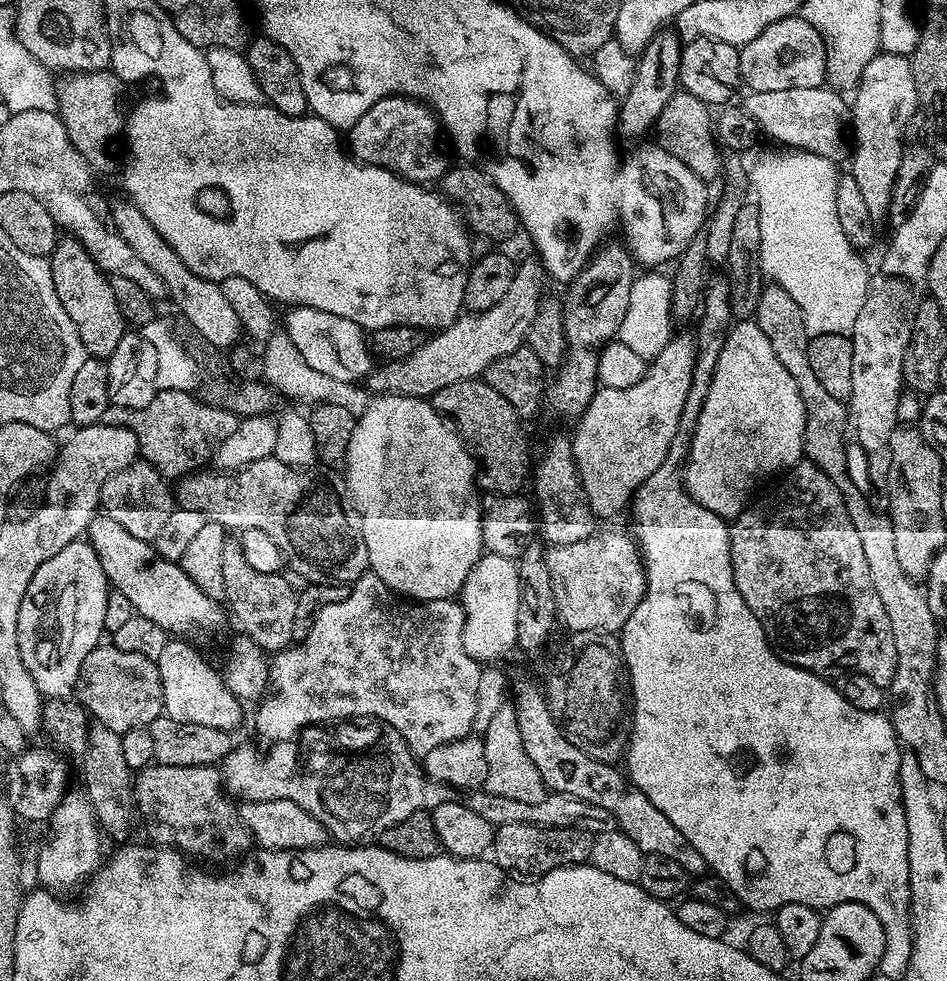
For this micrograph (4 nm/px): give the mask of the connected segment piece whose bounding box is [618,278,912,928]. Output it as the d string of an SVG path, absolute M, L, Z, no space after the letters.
M709 279L702 293L702 311L695 321L694 372L690 378L690 392L686 394L686 406L682 406L680 425L670 442L670 450L662 466L658 466L658 470L654 470L654 474L650 474L650 478L642 482L642 486L636 489L636 495L630 501L632 520L637 524L634 540L637 545L642 546L644 573L648 585L642 602L638 602L634 614L630 614L624 631L618 636L626 676L630 681L630 735L626 753L626 775L634 786L638 786L638 790L642 790L642 794L646 794L646 798L650 798L650 802L654 802L654 806L658 806L658 810L662 810L662 814L666 814L666 818L670 818L670 822L674 822L674 826L678 826L678 830L682 830L686 842L690 842L690 846L694 846L694 850L702 854L711 875L717 876L721 885L734 893L745 909L753 908L756 912L772 914L777 908L790 902L798 902L802 906L817 910L827 910L835 904L865 904L878 918L878 922L882 922L884 928L906 926L912 915L912 883L906 842L906 814L904 801L900 799L902 745L896 739L891 719L883 711L863 712L858 710L858 706L850 706L850 702L846 702L846 698L838 694L835 683L828 681L827 684L823 675L788 664L772 649L772 643L768 641L768 635L762 630L758 618L750 614L750 606L746 606L742 594L738 594L736 589L730 552L732 534L729 521L706 510L706 506L698 506L698 502L694 502L683 487L672 488L672 468L679 469L685 463L702 402L710 392L714 366L718 366L718 354L722 354L722 346L726 342L733 320L732 289L727 279Z

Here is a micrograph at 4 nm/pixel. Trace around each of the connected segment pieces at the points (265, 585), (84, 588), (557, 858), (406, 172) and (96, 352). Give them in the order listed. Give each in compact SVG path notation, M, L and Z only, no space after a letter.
M225 539L222 546L222 579L226 582L227 611L236 619L239 631L249 636L265 653L275 654L293 643L292 631L298 628L296 623L297 589L292 589L284 574L261 574L246 562L242 554L239 539Z
M84 538L70 542L70 546L58 550L58 554L42 562L34 578L30 578L30 586L26 586L26 594L18 610L18 650L22 650L22 662L26 662L26 670L34 678L41 697L73 695L82 662L86 662L86 654L97 648L105 635L106 598L109 591L110 585L102 570L102 562L98 562L94 546Z
M526 822L499 825L492 834L491 859L498 867L520 878L539 878L567 864L583 864L592 855L593 833L580 828L547 828Z
M394 95L374 102L374 106L370 106L370 110L366 110L366 114L362 114L362 118L358 118L358 122L347 129L346 144L351 155L361 164L385 168L398 174L403 180L432 186L435 185L435 180L436 183L443 181L444 174L450 167L450 161L440 153L440 136L442 140L440 121L424 101L417 100L415 96Z
M70 235L57 239L48 265L54 278L54 294L58 294L62 310L70 314L70 322L74 322L78 338L82 338L85 353L97 360L107 361L114 350L118 350L118 342L122 342L126 331L126 321L122 310L118 310L114 290L110 290L109 277L94 262L90 253Z

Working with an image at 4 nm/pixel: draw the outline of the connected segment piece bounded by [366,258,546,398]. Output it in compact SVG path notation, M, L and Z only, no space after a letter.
M521 259L516 265L514 282L510 282L510 290L502 302L490 306L490 310L461 314L449 328L424 339L414 354L402 360L381 363L381 368L379 365L367 377L367 391L372 391L372 394L428 398L432 393L442 390L442 386L483 377L490 362L518 350L527 341L530 322L536 317L536 307L545 295L544 280L546 273L539 259Z

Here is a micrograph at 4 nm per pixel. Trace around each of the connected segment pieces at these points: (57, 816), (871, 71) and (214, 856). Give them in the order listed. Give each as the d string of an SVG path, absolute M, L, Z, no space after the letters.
M80 790L69 791L63 802L52 812L48 826L48 841L41 846L40 857L36 860L36 876L44 883L41 885L52 890L72 888L80 883L83 885L102 863L102 832L85 793Z
M879 51L873 60L866 62L866 70L862 70L862 78L850 100L850 132L854 137L854 147L850 152L850 157L852 156L850 175L854 178L854 182L858 182L866 206L870 210L870 218L874 221L880 222L887 217L894 182L898 178L898 166L902 166L902 154L906 143L904 135L908 132L908 123L916 116L916 108L920 107L920 95L914 82L914 70L909 57Z
M153 762L135 773L134 804L139 815L141 812L148 816L152 823L151 839L157 845L183 852L185 857L197 856L224 864L249 851L248 829L240 820L237 801L225 791L219 767L166 766Z

